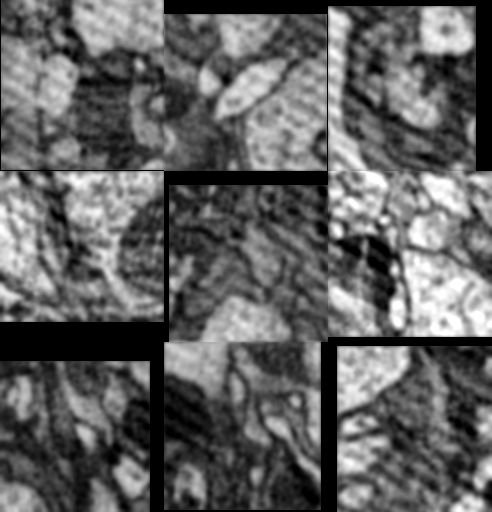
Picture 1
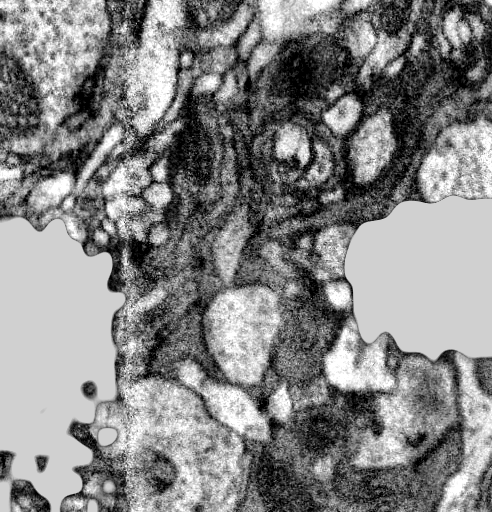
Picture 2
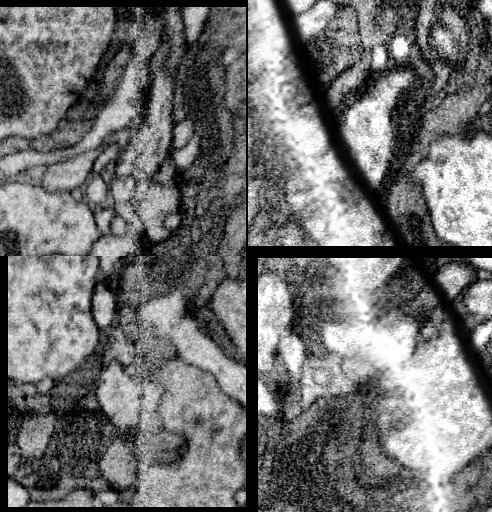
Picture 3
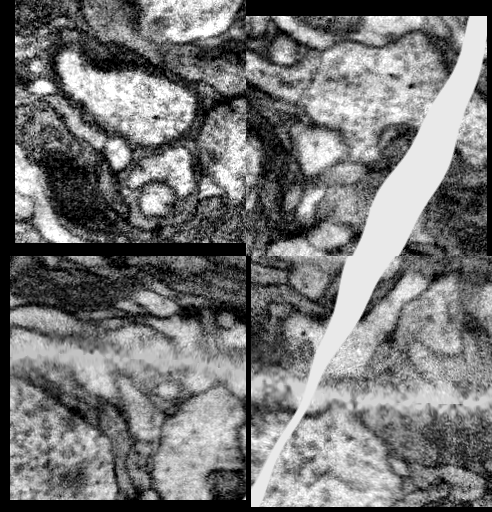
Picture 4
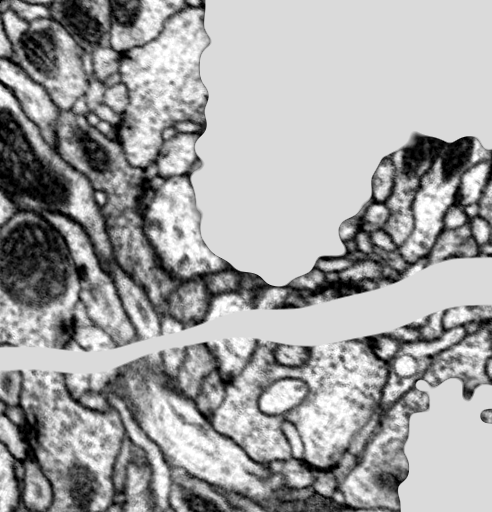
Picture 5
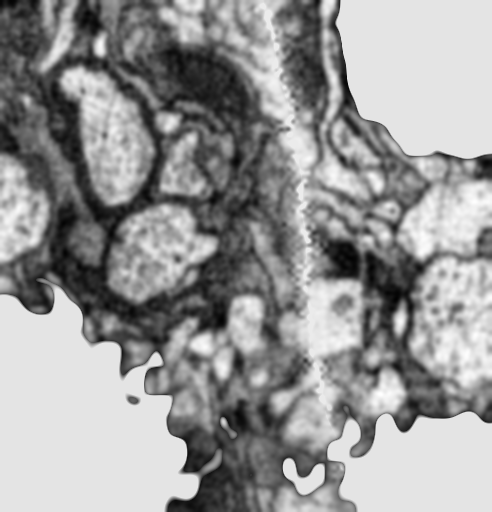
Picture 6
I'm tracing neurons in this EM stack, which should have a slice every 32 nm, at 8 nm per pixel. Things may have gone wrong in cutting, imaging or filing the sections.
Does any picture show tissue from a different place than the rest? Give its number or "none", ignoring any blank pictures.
5

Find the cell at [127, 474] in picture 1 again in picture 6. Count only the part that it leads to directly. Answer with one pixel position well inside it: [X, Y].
[167, 122]

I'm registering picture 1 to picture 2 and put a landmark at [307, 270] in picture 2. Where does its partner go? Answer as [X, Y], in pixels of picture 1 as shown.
[188, 284]

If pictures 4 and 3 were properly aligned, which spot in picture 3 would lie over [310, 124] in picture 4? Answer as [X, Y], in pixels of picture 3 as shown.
[409, 343]

